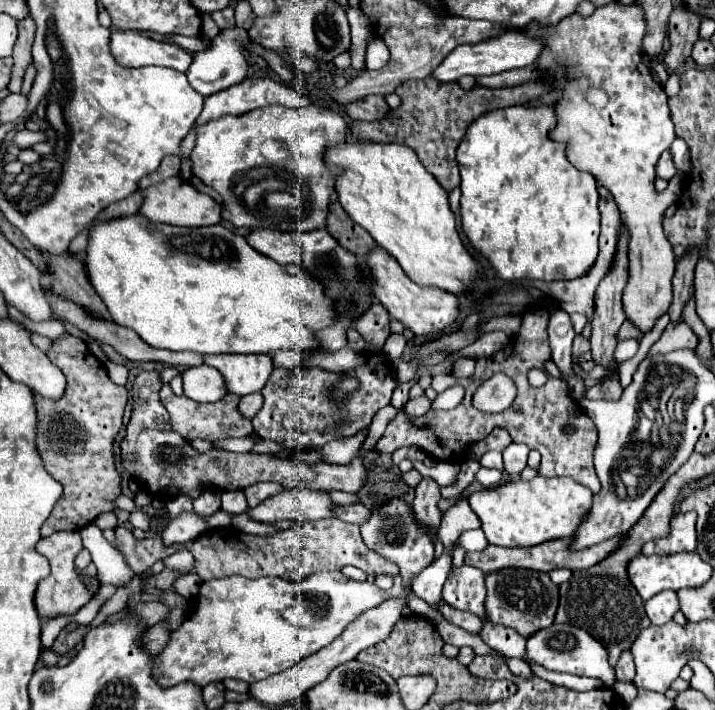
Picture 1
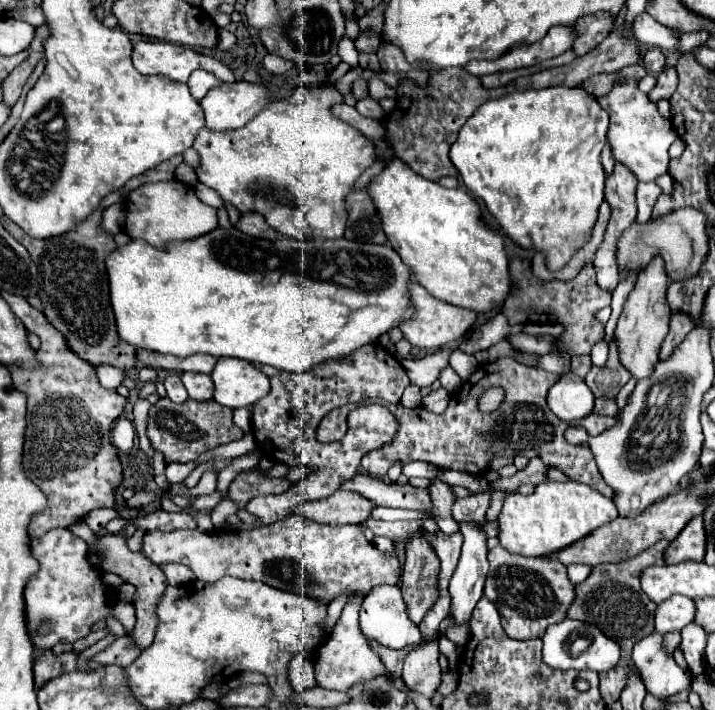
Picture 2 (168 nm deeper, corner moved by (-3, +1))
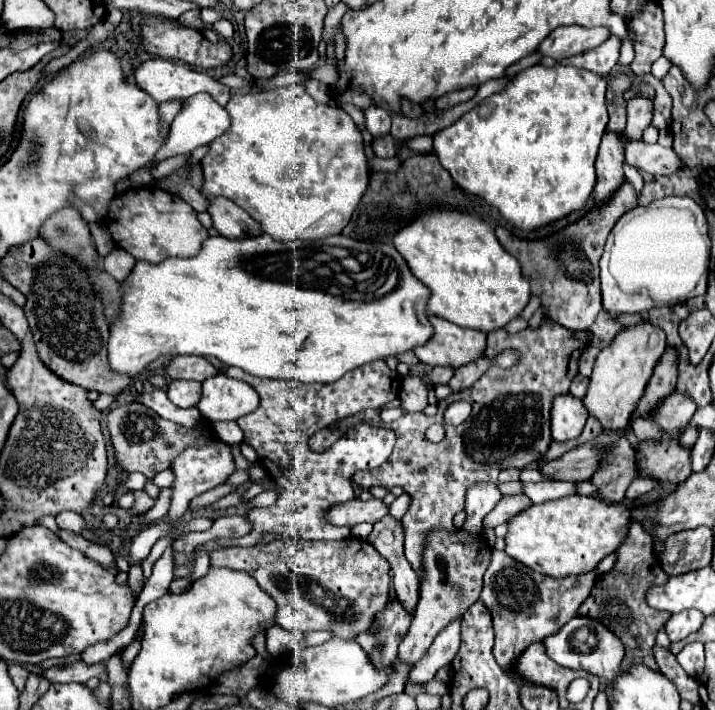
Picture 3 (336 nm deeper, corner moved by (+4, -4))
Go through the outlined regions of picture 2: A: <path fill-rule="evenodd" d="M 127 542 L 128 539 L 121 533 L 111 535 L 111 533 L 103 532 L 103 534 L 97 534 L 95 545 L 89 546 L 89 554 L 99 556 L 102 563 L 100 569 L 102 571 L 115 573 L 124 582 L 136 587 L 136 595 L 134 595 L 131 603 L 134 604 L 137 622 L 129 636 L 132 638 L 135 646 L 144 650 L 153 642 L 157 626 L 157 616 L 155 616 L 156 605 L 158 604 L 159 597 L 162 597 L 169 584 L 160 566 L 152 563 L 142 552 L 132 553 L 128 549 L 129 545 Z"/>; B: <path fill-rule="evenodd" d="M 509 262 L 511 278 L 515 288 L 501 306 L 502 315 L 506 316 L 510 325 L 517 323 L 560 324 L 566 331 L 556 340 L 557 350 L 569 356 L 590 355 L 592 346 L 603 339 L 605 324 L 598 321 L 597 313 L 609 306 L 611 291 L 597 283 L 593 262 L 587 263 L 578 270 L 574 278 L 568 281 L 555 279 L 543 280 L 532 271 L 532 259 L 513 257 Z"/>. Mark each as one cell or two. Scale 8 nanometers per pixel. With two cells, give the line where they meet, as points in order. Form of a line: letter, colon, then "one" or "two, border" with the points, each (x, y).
A: one
B: one

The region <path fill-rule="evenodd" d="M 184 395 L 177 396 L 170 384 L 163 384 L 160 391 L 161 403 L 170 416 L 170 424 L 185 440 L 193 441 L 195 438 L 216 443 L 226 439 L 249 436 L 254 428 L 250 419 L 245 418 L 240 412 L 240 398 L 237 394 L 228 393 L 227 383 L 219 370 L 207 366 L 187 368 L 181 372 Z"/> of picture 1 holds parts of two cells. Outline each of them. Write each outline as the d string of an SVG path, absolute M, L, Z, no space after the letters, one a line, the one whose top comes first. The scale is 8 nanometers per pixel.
M205 363L183 370L180 376L184 395L195 402L212 403L223 399L228 394L225 378L219 370Z
M163 384L160 391L161 403L167 409L170 416L170 424L185 440L193 441L195 438L204 439L216 443L226 439L249 436L254 428L250 419L245 418L240 412L240 398L237 394L228 393L223 399L212 403L195 402L191 398L181 395L177 396L170 384Z

